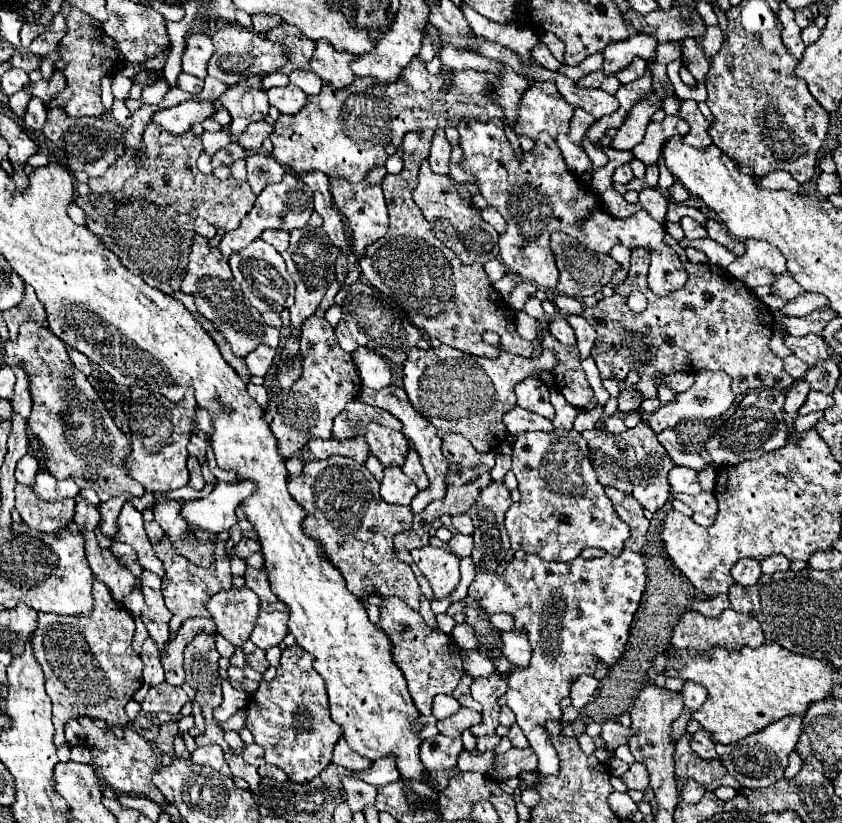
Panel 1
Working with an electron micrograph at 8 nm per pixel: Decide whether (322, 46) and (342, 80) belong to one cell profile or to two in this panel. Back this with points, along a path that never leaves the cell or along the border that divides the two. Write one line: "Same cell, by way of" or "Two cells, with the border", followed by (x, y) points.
Same cell, by way of (335, 66)

